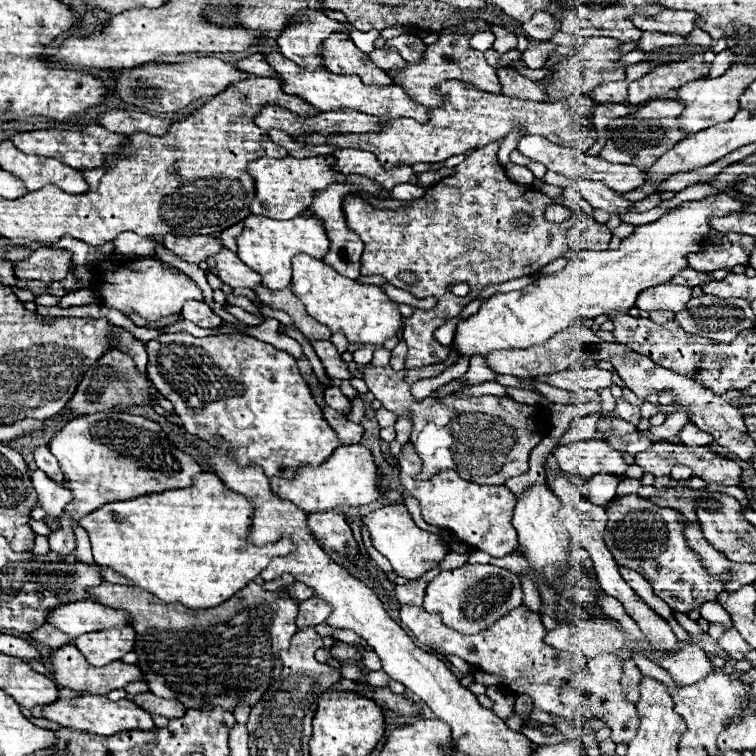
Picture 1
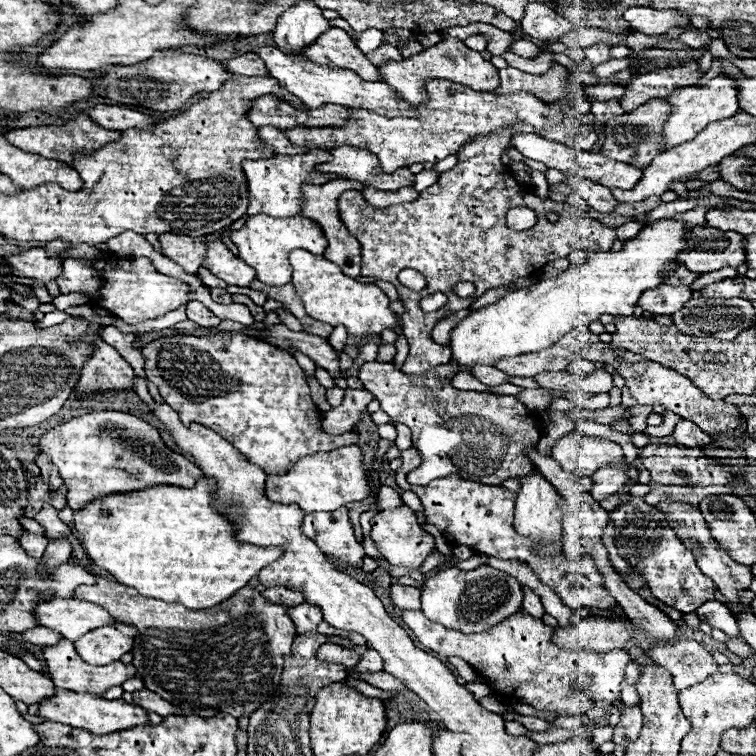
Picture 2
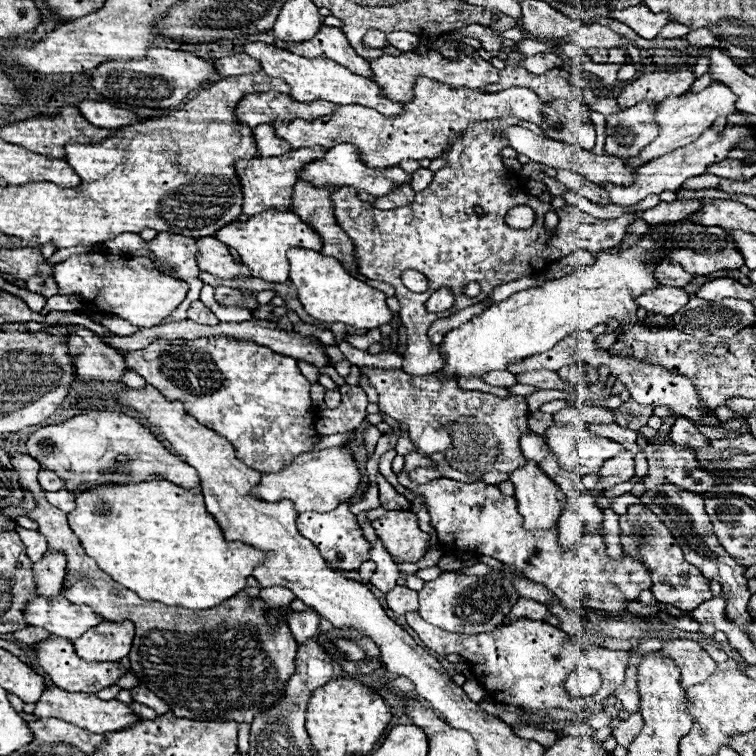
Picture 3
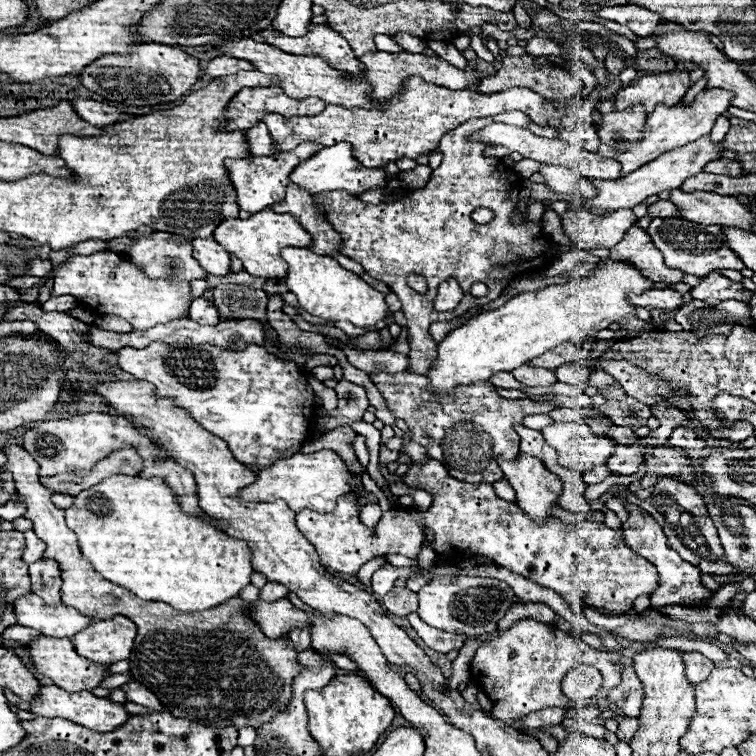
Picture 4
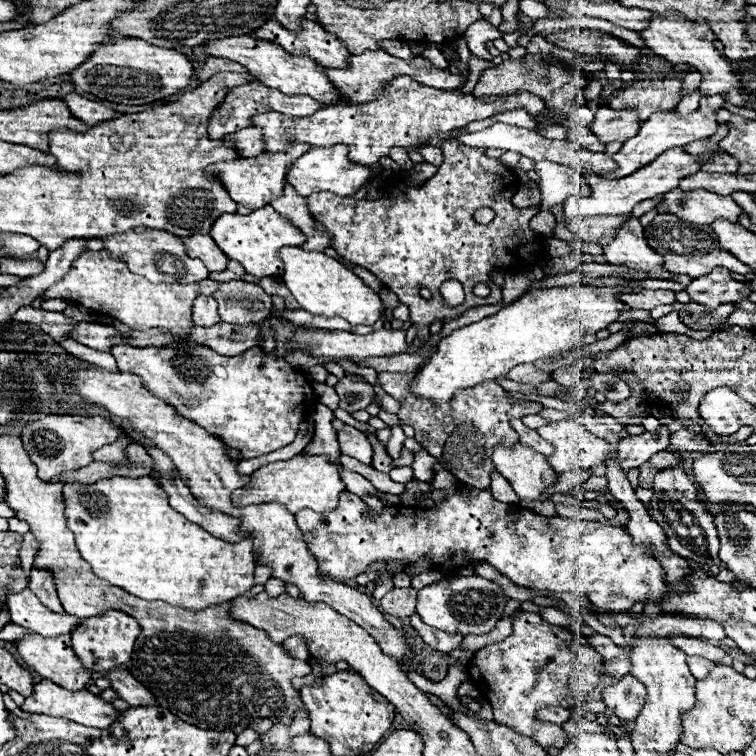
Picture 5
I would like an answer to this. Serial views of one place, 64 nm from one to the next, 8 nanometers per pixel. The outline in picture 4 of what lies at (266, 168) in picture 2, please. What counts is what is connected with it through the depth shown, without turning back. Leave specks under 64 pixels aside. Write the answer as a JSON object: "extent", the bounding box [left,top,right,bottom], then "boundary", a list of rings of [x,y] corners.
{"extent":[224,142,322,212],"boundary":[[[302,142],[300,146],[296,146],[290,152],[278,152],[272,156],[258,156],[258,158],[242,158],[242,160],[226,160],[224,168],[230,176],[230,182],[236,190],[236,202],[242,210],[246,212],[260,212],[266,206],[272,206],[274,202],[284,200],[284,192],[286,186],[290,184],[288,180],[288,172],[292,172],[292,168],[296,168],[296,164],[300,164],[300,160],[304,156],[312,156],[312,152],[318,152],[322,146],[312,144],[312,142]]]}

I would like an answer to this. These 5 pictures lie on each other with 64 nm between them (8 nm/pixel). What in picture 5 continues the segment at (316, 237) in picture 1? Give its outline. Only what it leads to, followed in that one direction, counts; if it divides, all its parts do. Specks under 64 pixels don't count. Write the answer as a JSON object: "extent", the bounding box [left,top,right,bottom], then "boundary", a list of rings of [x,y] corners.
{"extent":[210,204,304,278],"boundary":[[[270,204],[254,210],[248,216],[242,214],[220,214],[216,222],[210,228],[210,236],[220,246],[220,250],[228,256],[228,260],[240,262],[248,274],[256,278],[264,276],[282,276],[284,264],[280,264],[276,252],[282,246],[300,246],[304,242],[304,236],[298,228],[294,228],[284,216],[280,216]]]}

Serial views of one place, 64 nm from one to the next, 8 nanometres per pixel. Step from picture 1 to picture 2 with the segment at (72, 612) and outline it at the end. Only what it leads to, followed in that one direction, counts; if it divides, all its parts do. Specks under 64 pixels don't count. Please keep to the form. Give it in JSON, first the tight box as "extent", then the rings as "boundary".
{"extent":[34,598,112,642],"boundary":[[[72,598],[44,600],[34,608],[34,616],[40,626],[46,626],[72,642],[94,628],[112,624],[112,618],[108,612],[102,612],[100,606]]]}

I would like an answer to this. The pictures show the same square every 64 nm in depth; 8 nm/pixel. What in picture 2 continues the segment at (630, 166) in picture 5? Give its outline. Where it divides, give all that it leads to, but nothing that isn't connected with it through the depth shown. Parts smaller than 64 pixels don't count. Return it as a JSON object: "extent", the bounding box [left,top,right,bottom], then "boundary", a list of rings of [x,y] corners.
{"extent":[662,76,738,150],"boundary":[[[716,76],[706,86],[694,84],[690,88],[682,88],[680,92],[672,92],[672,96],[668,96],[666,100],[672,106],[672,112],[664,122],[664,136],[662,136],[664,150],[670,150],[670,148],[676,148],[678,144],[694,140],[700,130],[704,130],[708,124],[716,120],[724,120],[738,114],[736,82],[728,80],[728,76]]]}

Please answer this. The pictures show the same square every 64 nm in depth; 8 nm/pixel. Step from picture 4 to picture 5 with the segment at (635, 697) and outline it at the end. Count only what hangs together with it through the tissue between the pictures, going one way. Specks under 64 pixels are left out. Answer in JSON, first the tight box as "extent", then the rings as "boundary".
{"extent":[602,674,646,722],"boundary":[[[630,674],[624,676],[618,684],[608,686],[602,690],[602,700],[608,708],[614,708],[614,716],[618,716],[624,722],[632,722],[640,708],[644,706],[646,688],[634,680]]]}

